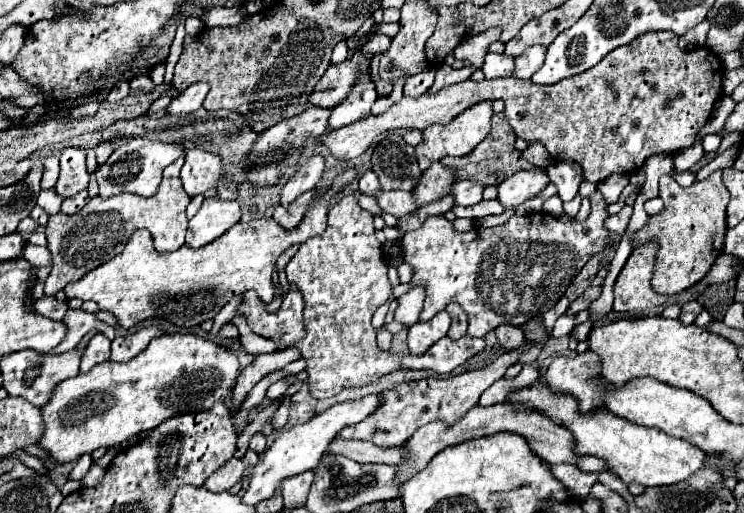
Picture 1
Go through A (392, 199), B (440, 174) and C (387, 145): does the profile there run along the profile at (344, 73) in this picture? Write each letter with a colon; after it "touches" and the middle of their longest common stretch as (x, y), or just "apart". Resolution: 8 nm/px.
A: apart
B: apart
C: apart

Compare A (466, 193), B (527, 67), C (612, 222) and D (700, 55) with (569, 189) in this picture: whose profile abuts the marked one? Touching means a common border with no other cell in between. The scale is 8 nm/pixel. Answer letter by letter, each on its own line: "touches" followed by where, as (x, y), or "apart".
A: apart
B: apart
C: apart
D: touches (574, 162)

